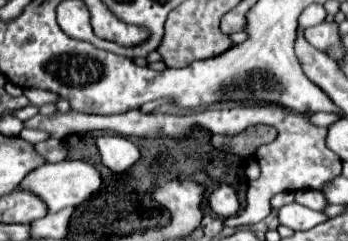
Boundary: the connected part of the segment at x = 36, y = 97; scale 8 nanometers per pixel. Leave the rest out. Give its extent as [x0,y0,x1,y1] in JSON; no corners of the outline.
[25,89,59,107]

